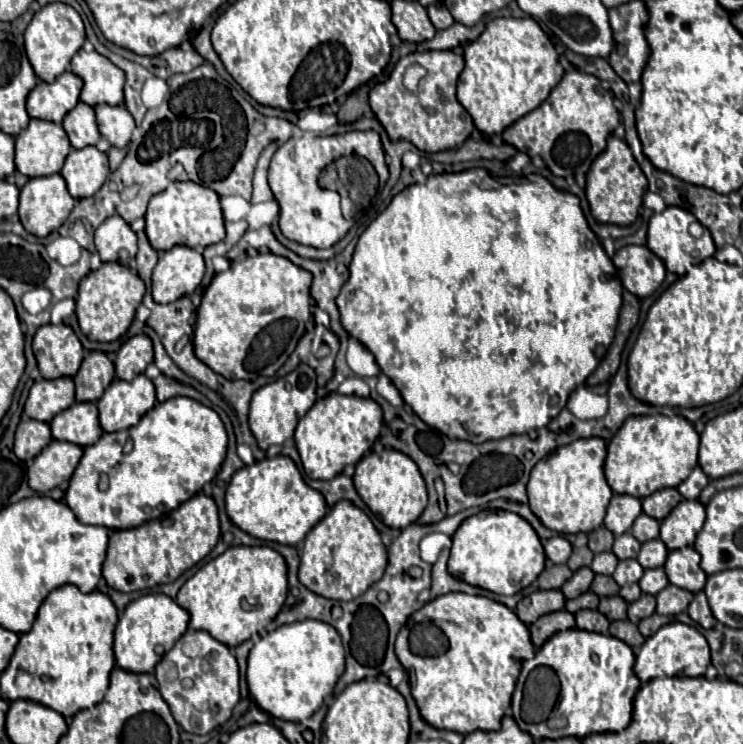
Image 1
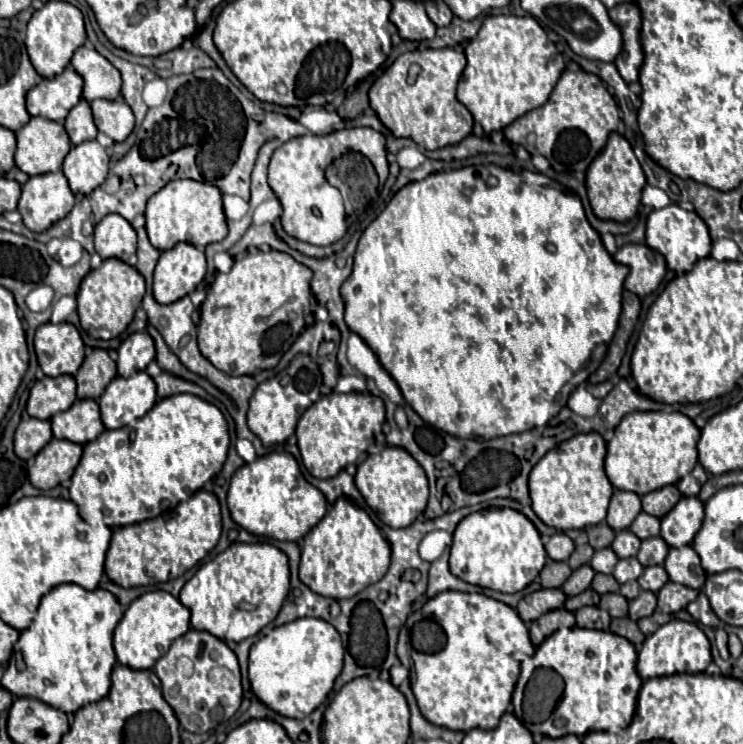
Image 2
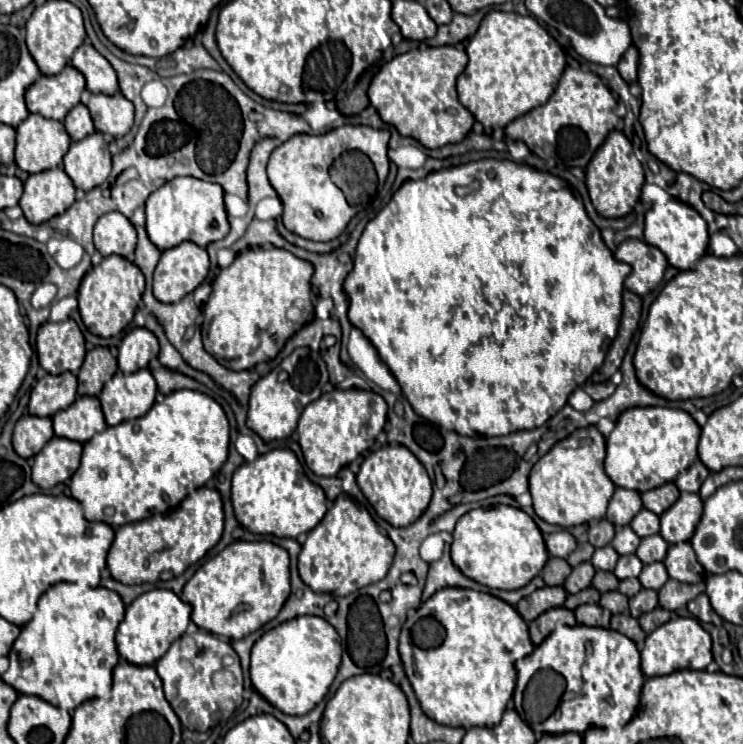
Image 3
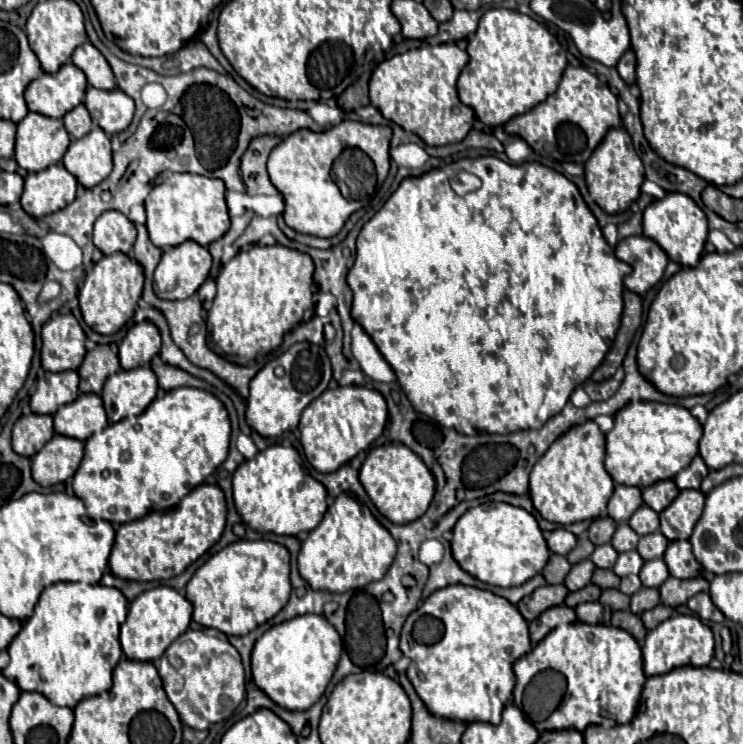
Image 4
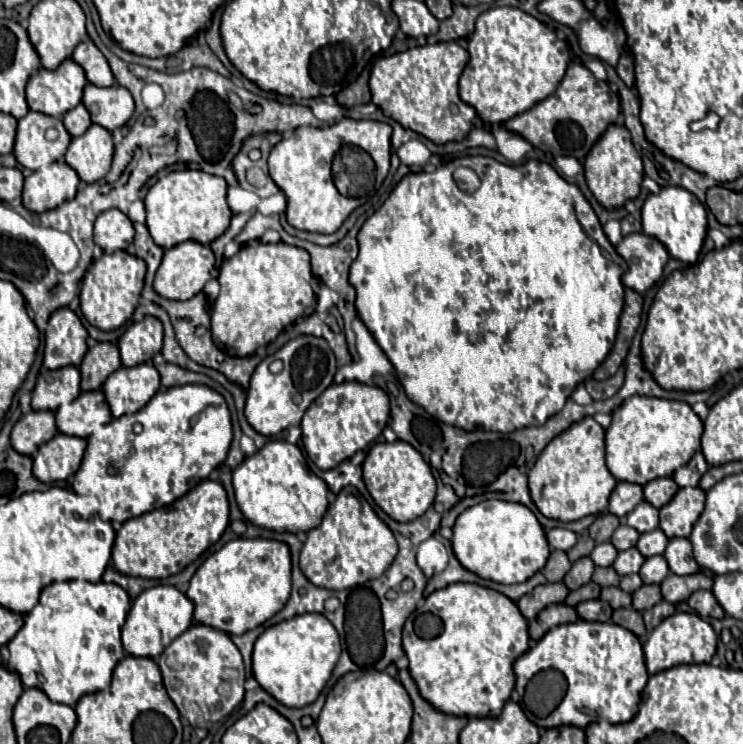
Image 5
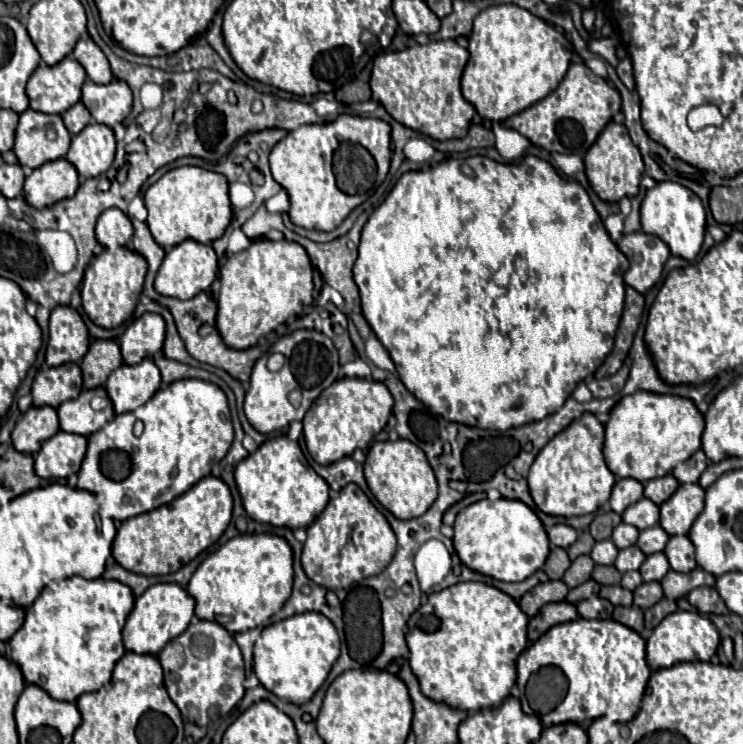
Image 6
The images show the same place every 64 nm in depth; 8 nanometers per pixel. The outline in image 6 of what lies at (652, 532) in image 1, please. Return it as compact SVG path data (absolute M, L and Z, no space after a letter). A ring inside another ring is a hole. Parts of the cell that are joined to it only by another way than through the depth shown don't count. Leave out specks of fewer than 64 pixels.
M642 498L638 500L636 504L632 504L624 514L622 514L622 520L626 524L632 524L636 526L638 530L646 530L646 528L652 528L658 524L658 518L660 518L660 510L658 506L648 500L648 498Z

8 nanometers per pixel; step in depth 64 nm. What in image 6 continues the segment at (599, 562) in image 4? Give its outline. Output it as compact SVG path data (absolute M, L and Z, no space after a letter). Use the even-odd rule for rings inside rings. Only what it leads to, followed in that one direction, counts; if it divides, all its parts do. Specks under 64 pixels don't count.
M602 540L602 542L596 542L590 556L596 564L604 564L604 566L610 566L614 564L616 560L616 554L618 554L618 548L614 546L612 540Z

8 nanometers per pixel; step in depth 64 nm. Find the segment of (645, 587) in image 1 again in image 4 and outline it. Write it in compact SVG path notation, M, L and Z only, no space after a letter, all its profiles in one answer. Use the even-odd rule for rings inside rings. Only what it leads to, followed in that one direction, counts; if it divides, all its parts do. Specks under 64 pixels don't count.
M662 558L656 560L648 560L642 570L640 570L640 580L646 588L660 588L660 584L668 578L668 568L666 562Z

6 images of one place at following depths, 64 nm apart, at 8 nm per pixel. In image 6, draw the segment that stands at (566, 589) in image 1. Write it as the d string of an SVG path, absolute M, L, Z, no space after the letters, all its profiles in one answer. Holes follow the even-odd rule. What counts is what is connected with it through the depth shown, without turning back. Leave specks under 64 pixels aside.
M578 556L562 580L564 580L564 584L568 584L568 588L576 588L576 586L584 584L586 580L590 580L592 568L594 568L594 560L590 556Z

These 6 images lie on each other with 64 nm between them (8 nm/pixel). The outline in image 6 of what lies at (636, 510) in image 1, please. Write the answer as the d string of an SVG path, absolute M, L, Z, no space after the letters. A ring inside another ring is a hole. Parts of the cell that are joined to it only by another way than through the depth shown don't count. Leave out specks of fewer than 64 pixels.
M620 478L614 488L612 488L612 496L610 496L610 506L614 512L624 512L628 506L632 506L634 502L638 502L642 498L642 484L638 480L632 478Z

